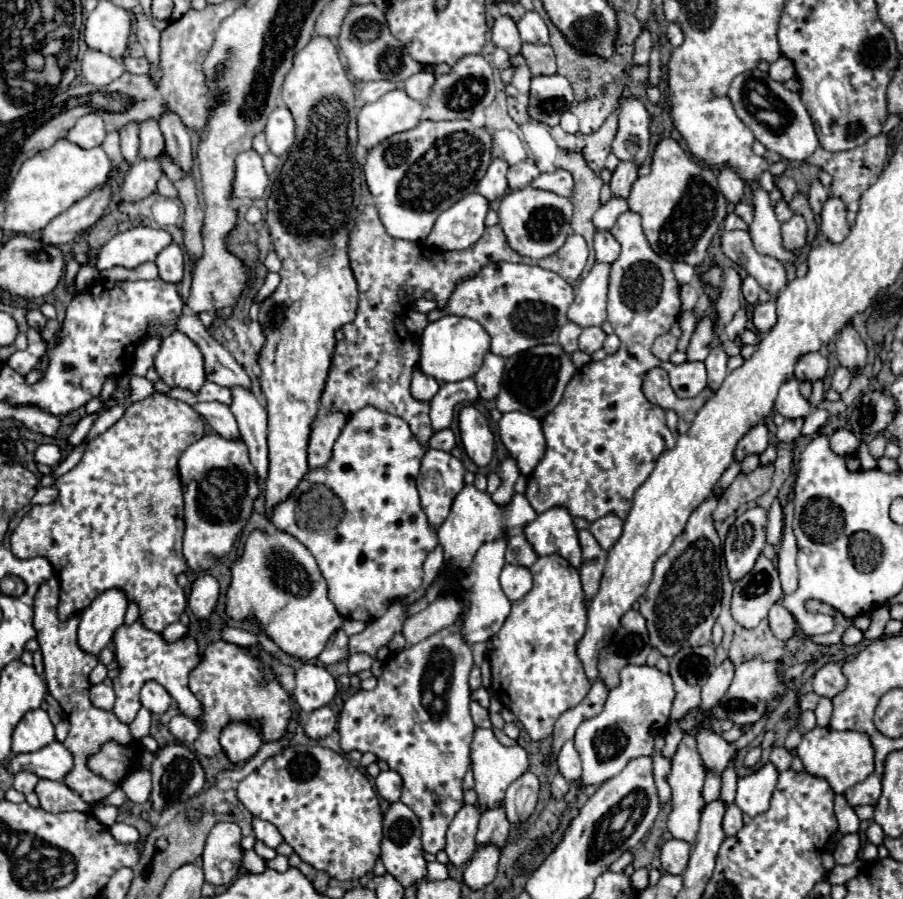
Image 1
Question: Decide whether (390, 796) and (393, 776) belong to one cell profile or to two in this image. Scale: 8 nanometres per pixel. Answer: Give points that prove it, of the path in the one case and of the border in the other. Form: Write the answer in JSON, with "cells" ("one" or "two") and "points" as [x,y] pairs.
{"cells":"one","points":[[388,786]]}

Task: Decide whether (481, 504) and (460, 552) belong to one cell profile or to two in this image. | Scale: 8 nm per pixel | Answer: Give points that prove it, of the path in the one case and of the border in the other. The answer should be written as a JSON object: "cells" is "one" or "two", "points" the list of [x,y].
{"cells":"one","points":[[484,512],[461,536]]}

